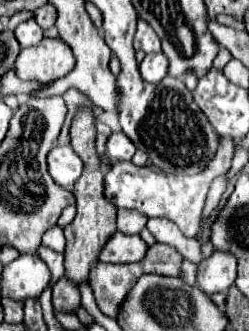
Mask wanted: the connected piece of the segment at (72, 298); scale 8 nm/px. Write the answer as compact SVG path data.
M60 277L52 287L52 303L56 309L74 311L80 305L80 291L68 277Z

